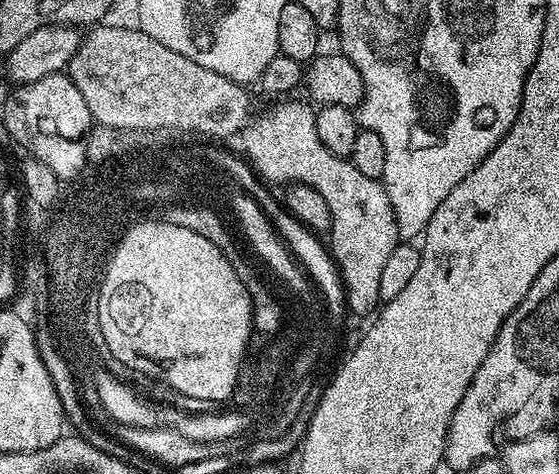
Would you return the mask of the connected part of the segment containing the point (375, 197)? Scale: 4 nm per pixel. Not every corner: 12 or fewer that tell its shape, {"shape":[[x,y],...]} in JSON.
{"shape":[[306,102],[248,122],[268,184],[304,183],[331,214],[346,310],[370,316],[401,241],[380,180],[321,145]]}

